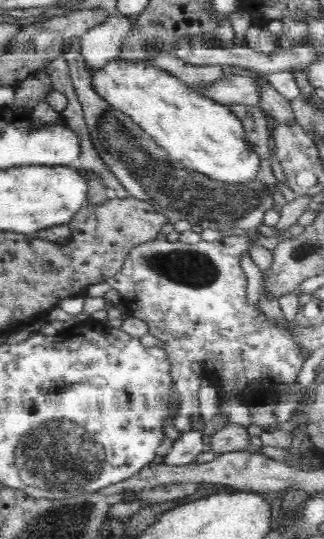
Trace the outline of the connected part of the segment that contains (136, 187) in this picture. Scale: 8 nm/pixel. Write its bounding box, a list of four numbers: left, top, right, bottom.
[59,43,274,234]

